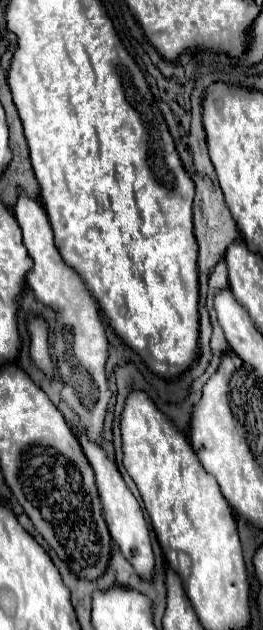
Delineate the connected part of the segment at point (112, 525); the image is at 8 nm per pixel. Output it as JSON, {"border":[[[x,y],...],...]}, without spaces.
{"border":[[[83,434],[79,436],[79,442],[83,446],[87,460],[91,462],[91,466],[95,470],[97,490],[99,490],[99,496],[101,496],[105,522],[109,526],[109,534],[111,534],[113,542],[119,546],[121,554],[131,562],[135,574],[141,580],[151,580],[153,572],[155,572],[155,560],[153,560],[153,550],[151,550],[151,540],[149,540],[149,528],[147,528],[147,522],[145,522],[145,516],[141,512],[137,498],[131,494],[131,490],[123,482],[123,476],[119,474],[117,464],[107,458],[107,454],[103,452],[103,448],[99,444],[91,444],[91,440],[87,440],[87,436],[83,436]]]}

